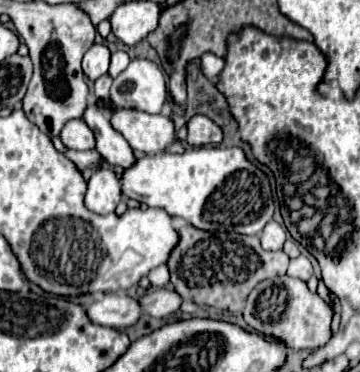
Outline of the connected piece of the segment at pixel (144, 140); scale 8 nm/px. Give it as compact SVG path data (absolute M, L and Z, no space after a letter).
M114 109L110 125L130 143L134 151L146 155L162 153L176 137L170 117L150 115L138 109Z

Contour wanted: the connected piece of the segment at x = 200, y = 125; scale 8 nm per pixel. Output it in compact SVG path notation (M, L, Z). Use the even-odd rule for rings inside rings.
M194 115L188 123L188 143L192 147L218 145L222 141L222 129L204 115Z

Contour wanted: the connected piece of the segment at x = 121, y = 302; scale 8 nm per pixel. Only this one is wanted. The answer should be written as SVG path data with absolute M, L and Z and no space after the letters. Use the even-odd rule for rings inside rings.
M108 293L102 301L88 307L88 317L104 327L126 329L138 323L142 317L140 301L126 293Z

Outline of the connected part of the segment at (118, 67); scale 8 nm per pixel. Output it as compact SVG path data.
M116 51L116 53L112 53L112 63L110 63L108 73L110 73L112 77L116 77L118 73L122 73L122 71L128 67L128 63L130 63L128 55L126 55L124 51Z

